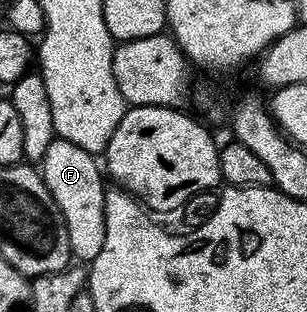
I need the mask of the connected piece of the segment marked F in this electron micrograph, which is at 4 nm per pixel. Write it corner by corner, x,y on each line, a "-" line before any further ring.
56,139
48,147
44,159
40,163
40,172
60,215
64,219
64,227
70,244
70,256
75,262
89,263
100,255
100,247
104,247
104,203
107,186
102,185
104,173
96,162
95,154
84,151
84,147
76,147
76,143

